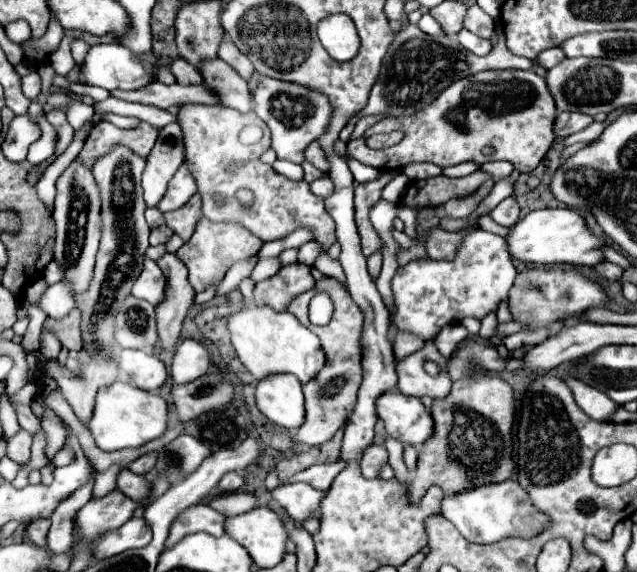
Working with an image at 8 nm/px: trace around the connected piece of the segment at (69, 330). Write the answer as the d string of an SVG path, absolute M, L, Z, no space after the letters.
M76 307L62 319L48 317L44 321L44 329L54 333L58 337L58 341L66 349L82 349L82 341L80 341L80 311Z

